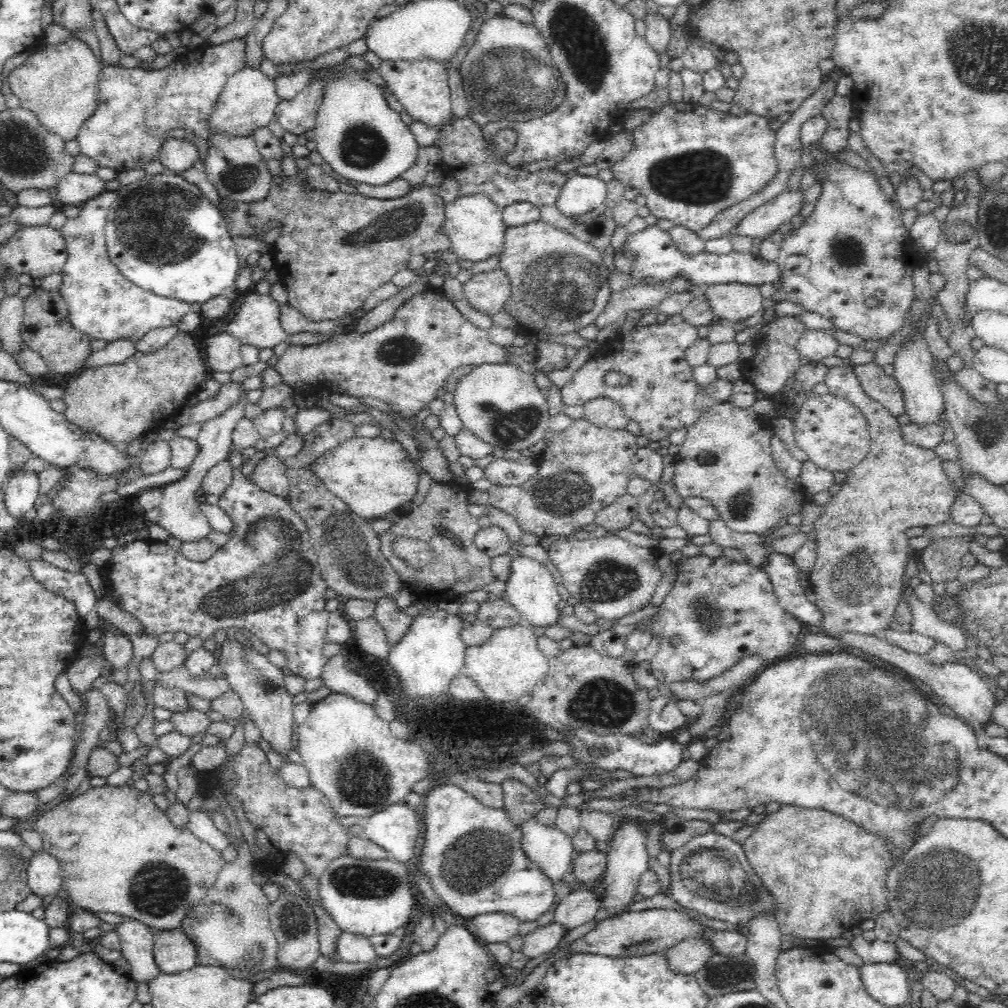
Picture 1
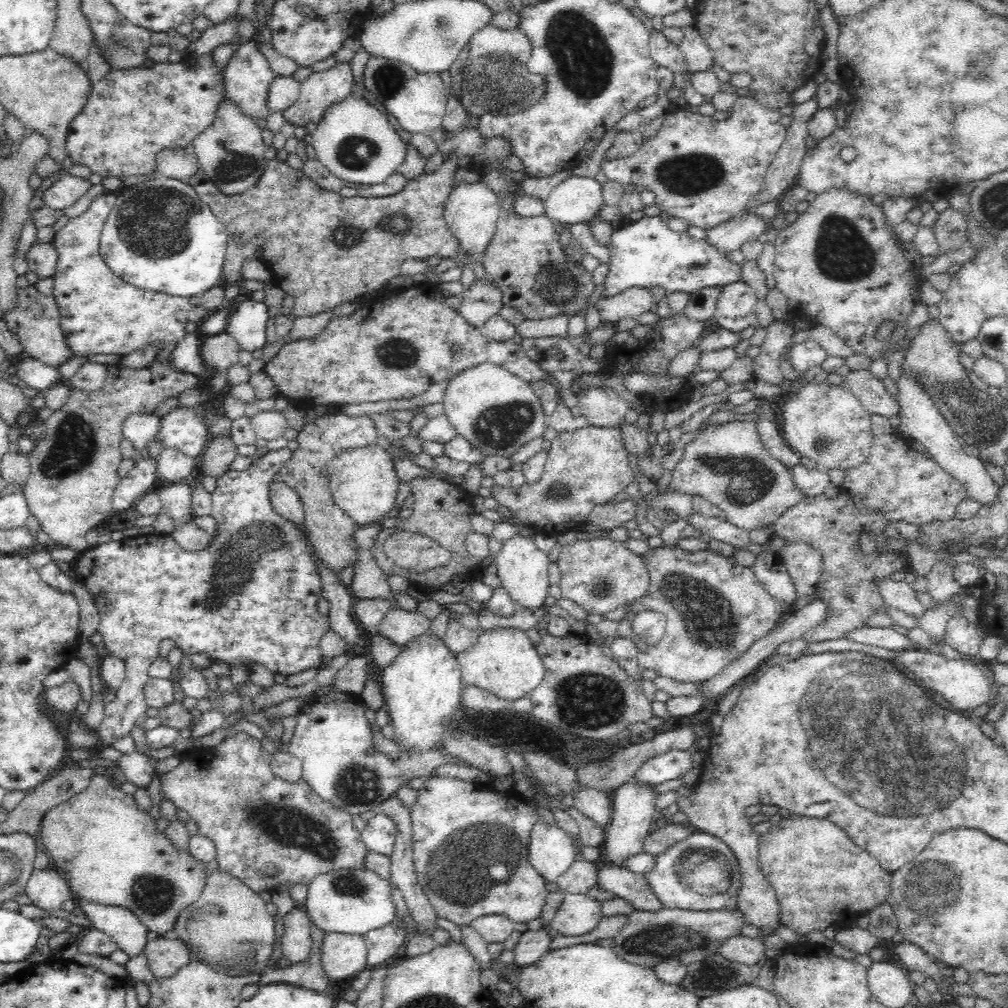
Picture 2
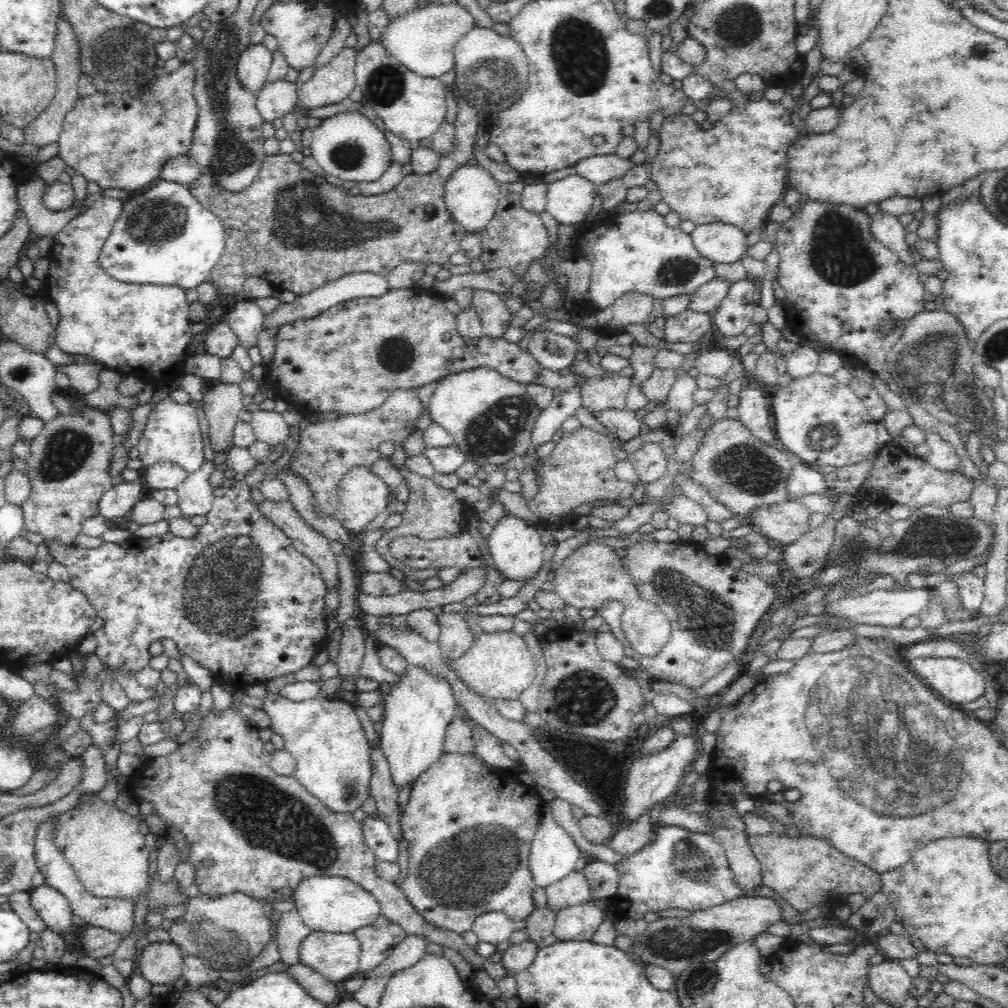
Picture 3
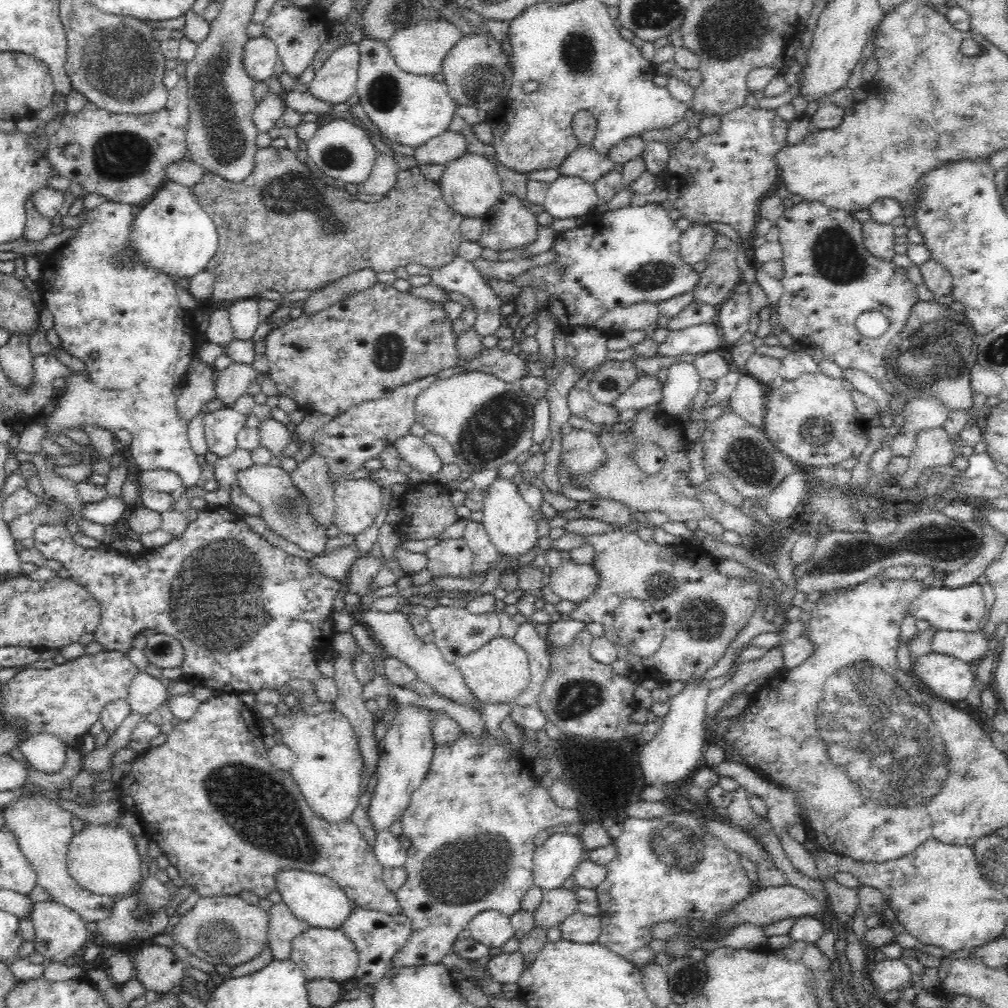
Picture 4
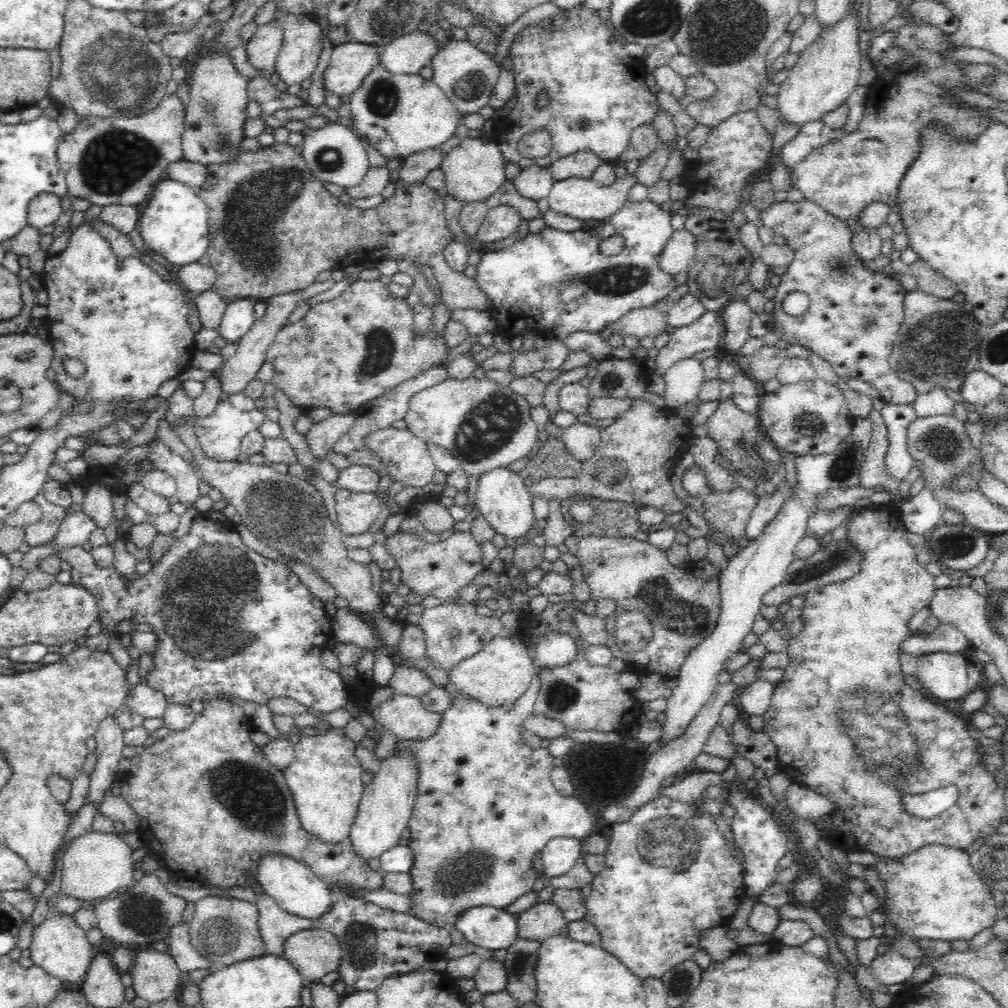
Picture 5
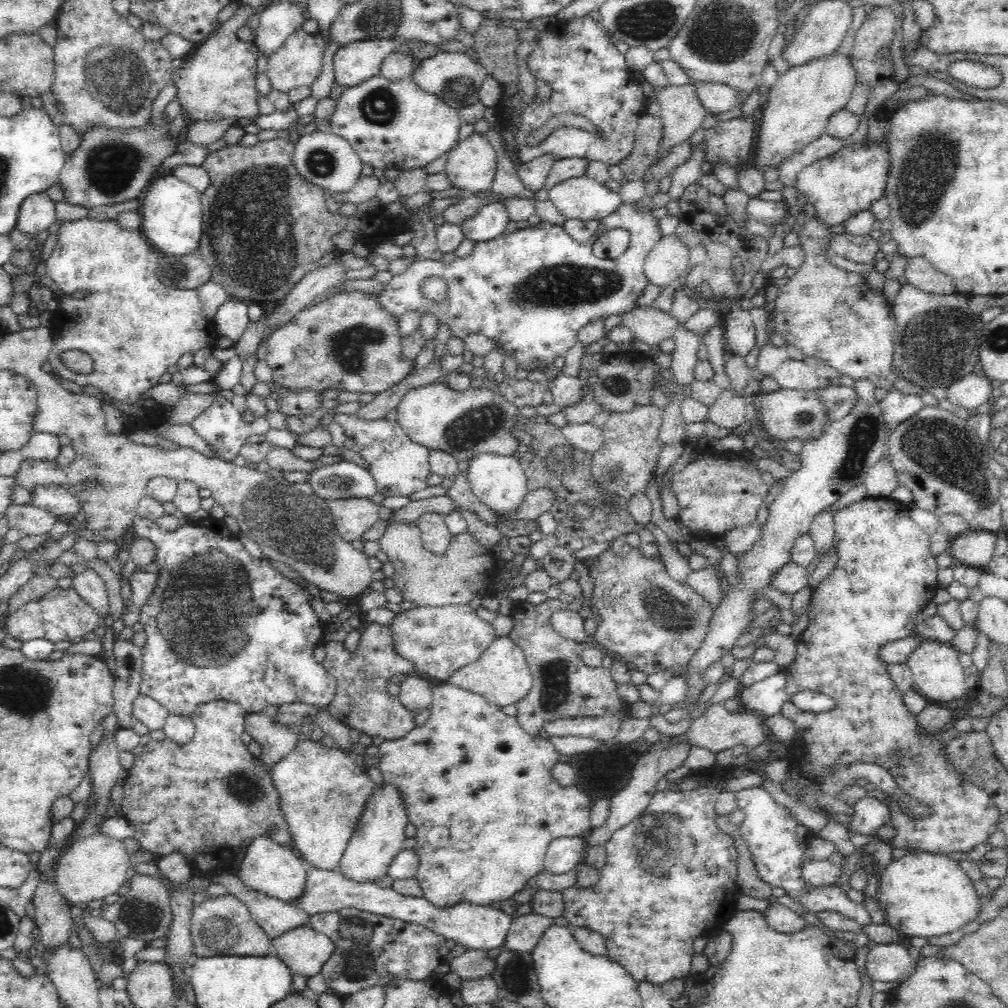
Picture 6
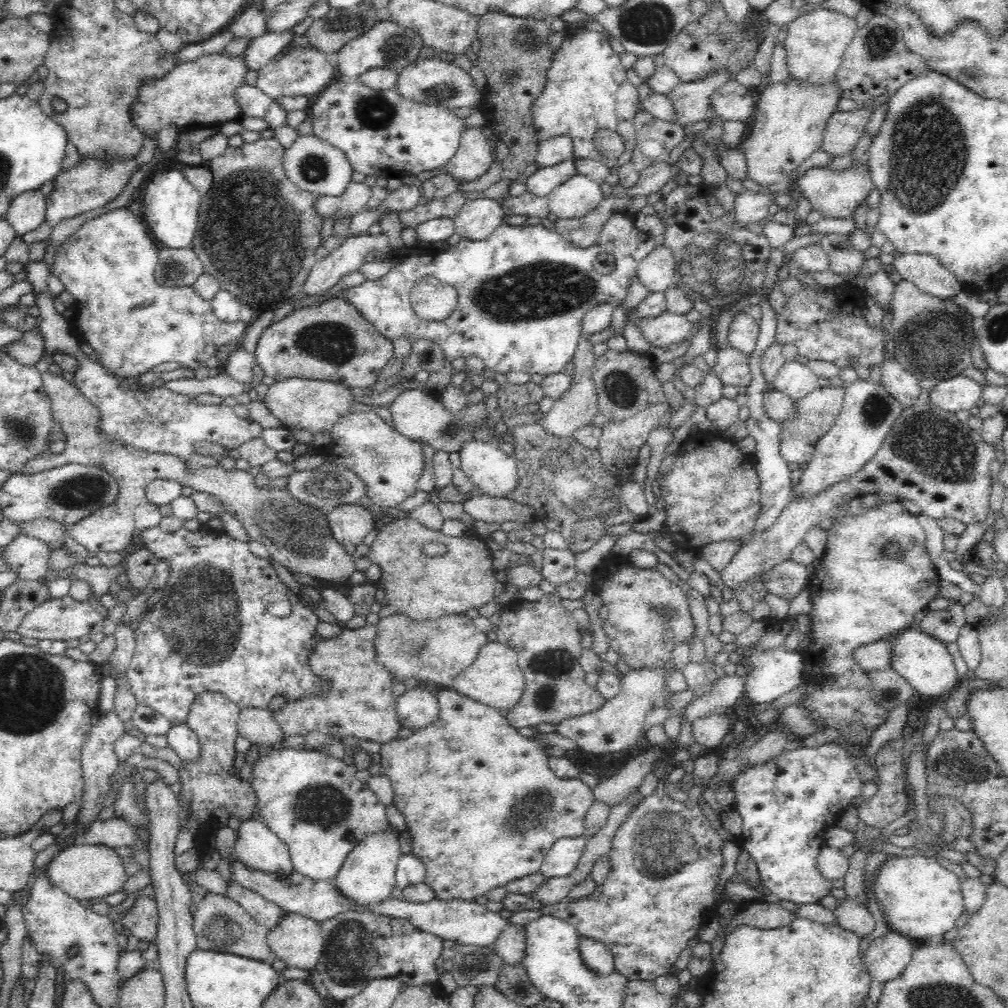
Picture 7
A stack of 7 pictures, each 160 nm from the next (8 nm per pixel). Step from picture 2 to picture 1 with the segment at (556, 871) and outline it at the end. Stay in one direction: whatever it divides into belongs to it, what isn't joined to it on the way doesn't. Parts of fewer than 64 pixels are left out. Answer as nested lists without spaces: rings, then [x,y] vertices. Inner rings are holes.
[[[536,816],[526,818],[522,824],[522,846],[526,856],[555,883],[569,872],[573,844],[562,830],[541,823]]]

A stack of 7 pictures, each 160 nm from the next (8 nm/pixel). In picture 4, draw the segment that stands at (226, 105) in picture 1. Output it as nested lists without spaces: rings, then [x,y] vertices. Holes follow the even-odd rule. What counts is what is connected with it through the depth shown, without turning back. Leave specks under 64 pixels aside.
[[[265,34],[252,37],[246,42],[243,52],[244,69],[252,81],[267,81],[274,74],[274,66],[279,58],[277,46]]]

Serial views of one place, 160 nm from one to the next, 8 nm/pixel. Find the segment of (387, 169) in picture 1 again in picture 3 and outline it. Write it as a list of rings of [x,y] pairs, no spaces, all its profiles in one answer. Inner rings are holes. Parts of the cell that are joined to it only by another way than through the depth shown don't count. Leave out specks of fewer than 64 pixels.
[[[342,112],[322,119],[319,127],[313,130],[309,147],[323,172],[343,181],[372,182],[380,178],[388,164],[393,161],[390,144],[383,132],[360,112]]]

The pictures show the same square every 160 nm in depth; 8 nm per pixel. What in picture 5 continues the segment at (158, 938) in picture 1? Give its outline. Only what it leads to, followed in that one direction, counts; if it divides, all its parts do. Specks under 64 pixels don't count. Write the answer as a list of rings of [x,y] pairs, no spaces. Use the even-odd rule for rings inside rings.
[[[138,947],[129,973],[136,997],[157,1003],[174,995],[182,982],[180,970],[168,952]]]

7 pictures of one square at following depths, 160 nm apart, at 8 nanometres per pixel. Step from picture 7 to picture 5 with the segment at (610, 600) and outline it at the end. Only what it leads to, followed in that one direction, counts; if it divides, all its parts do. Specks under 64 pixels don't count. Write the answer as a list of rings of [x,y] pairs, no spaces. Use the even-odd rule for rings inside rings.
[[[570,535],[564,543],[578,557],[584,579],[592,589],[590,600],[583,606],[584,614],[595,616],[598,600],[616,600],[616,611],[604,619],[607,645],[612,656],[628,662],[633,672],[654,672],[664,679],[676,677],[688,654],[716,629],[721,600],[719,582],[701,582],[692,575],[690,568],[674,568],[664,550],[633,536]],[[626,612],[642,612],[653,629],[652,640],[638,652],[624,652],[617,645],[616,620]]]

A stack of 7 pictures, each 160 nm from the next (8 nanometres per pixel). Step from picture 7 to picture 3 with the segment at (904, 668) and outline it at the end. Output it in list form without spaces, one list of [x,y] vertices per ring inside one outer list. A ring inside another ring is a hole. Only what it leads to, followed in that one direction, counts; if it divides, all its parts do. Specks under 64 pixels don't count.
[[[914,658],[905,662],[910,671],[946,702],[969,707],[985,693],[985,682],[968,661],[957,658]]]

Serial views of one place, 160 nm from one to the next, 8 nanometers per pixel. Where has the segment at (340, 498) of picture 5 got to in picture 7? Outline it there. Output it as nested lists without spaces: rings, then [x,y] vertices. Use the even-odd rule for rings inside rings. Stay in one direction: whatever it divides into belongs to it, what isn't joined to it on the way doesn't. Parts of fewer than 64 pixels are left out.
[[[356,504],[335,506],[326,515],[332,537],[341,544],[360,545],[375,526],[370,509]]]

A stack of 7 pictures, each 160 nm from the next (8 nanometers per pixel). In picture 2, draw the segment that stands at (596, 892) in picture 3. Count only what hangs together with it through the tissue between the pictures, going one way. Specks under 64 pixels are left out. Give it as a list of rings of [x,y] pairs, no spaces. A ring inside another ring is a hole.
[[[606,862],[598,868],[596,885],[614,896],[625,898],[634,905],[636,911],[654,912],[660,910],[662,903],[650,889],[644,875],[626,870],[616,864]]]

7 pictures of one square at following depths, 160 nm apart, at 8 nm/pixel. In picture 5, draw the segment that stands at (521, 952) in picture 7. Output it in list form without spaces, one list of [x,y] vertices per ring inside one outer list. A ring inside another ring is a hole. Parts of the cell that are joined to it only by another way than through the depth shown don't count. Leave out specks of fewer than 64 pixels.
[[[549,901],[522,908],[516,914],[516,938],[540,941],[550,938],[567,925],[562,911]]]

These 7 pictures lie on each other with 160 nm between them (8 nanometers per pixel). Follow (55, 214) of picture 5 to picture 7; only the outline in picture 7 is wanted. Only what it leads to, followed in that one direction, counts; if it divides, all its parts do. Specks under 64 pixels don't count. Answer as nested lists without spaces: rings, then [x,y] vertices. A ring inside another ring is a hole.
[[[39,189],[29,190],[18,194],[10,202],[5,218],[16,235],[22,236],[45,222],[45,212],[46,196]]]

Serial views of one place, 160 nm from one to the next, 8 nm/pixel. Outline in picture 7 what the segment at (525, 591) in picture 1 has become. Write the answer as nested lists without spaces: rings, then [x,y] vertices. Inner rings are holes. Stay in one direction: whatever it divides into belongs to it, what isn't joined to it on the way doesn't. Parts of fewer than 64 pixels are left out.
[[[472,436],[458,453],[461,469],[484,495],[504,497],[516,488],[516,461],[503,447]]]

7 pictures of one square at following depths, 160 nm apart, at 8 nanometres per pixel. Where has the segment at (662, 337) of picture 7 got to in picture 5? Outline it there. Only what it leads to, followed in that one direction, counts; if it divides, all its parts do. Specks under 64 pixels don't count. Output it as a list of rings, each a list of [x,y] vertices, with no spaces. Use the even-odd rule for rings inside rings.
[[[640,307],[624,314],[622,318],[609,322],[607,327],[615,334],[637,336],[640,338],[655,338],[669,328],[665,313],[656,307]]]

